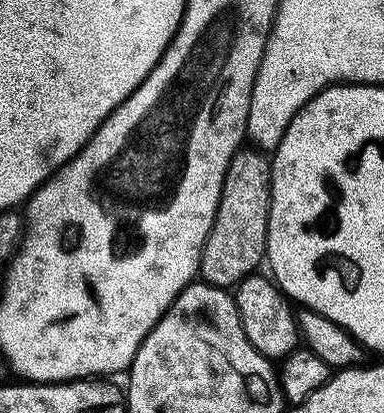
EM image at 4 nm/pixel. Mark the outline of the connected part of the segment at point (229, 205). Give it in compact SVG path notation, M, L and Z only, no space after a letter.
M267 154L233 158L217 218L203 251L203 261L199 267L202 279L213 287L231 290L243 283L248 276L256 275L259 267L264 267L267 259L267 239L271 221L271 166L272 157Z

